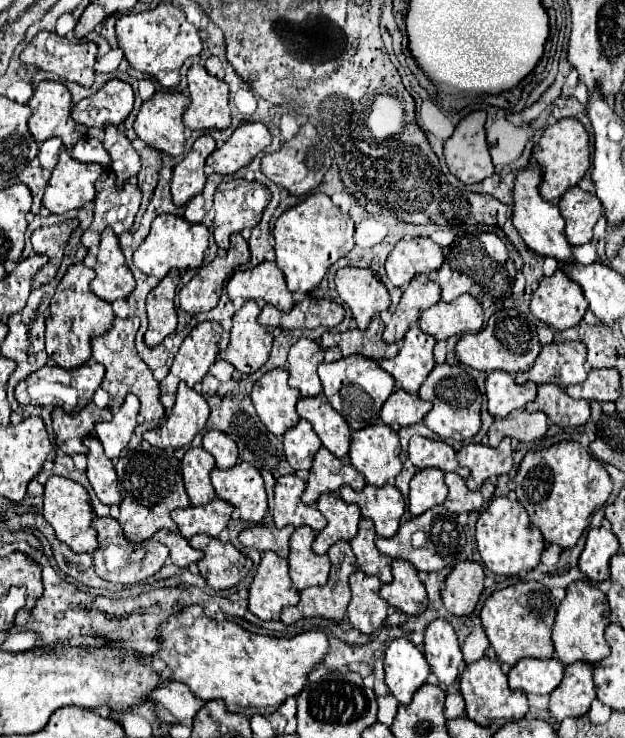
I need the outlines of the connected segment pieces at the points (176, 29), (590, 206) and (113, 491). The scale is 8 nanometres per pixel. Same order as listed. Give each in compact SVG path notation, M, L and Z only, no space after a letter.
M160 2L154 10L140 14L124 14L116 22L116 38L130 66L138 72L150 74L164 88L174 88L180 80L180 66L184 60L200 54L202 50L198 30L186 20L186 14L178 6L168 2Z
M580 186L570 188L560 200L560 214L566 220L566 238L572 246L580 246L592 240L592 228L602 216L600 200L580 190Z
M86 436L84 444L88 446L88 468L86 476L102 504L120 504L122 494L118 490L118 478L112 460L104 454L102 444L94 436Z

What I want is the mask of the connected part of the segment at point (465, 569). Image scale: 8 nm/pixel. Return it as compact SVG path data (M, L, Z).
M460 562L444 582L442 600L450 614L470 616L484 590L484 570L478 562Z

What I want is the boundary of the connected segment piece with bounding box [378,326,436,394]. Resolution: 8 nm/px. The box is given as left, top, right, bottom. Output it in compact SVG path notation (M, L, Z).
M412 326L404 336L398 356L392 360L378 360L378 364L394 376L400 388L408 394L418 394L418 388L434 368L434 344L436 340L432 336L424 334L418 326Z

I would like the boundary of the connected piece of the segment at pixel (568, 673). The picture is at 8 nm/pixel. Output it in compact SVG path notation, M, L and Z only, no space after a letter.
M574 662L566 666L560 686L550 694L550 714L558 722L570 716L584 716L594 698L592 666L588 662Z

